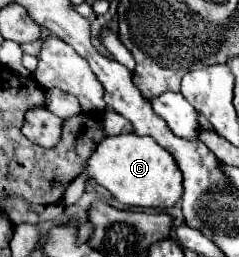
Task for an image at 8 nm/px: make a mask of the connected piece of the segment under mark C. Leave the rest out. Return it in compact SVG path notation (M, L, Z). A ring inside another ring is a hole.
M115 135L99 141L95 153L87 161L87 171L72 181L65 190L62 203L73 205L85 191L87 178L95 179L99 185L111 191L111 195L131 207L149 207L149 209L167 209L173 207L183 195L183 177L175 159L167 149L163 149L151 137L139 135Z

